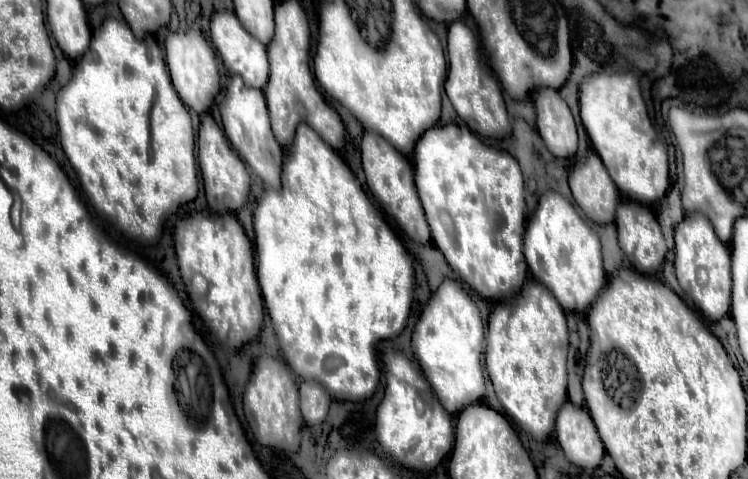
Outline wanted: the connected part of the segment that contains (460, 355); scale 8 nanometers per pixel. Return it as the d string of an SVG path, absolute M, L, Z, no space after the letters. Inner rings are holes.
M444 280L426 304L412 334L414 356L434 388L440 404L450 412L460 412L464 406L484 396L482 360L486 350L484 324L480 310L470 294L454 280Z

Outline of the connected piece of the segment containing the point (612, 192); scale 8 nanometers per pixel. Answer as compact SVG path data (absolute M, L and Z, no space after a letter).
M590 152L586 162L570 172L570 190L592 222L606 224L614 220L620 194L596 152Z

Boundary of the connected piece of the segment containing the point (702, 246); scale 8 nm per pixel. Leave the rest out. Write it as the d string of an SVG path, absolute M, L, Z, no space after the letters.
M700 212L686 214L684 220L676 226L676 276L682 290L692 298L692 302L702 310L710 320L720 320L730 310L730 250L724 242L718 240L710 220Z

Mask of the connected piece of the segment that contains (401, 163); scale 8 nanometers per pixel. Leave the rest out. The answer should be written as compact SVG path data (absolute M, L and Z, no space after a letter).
M366 130L360 142L362 152L362 166L366 174L366 184L384 212L398 222L398 226L416 242L430 242L430 228L426 224L426 214L422 202L418 200L416 184L414 184L414 170L406 156L402 156L388 140L382 140L376 132Z

